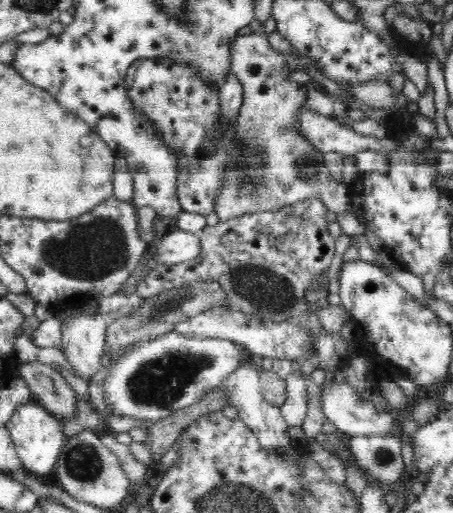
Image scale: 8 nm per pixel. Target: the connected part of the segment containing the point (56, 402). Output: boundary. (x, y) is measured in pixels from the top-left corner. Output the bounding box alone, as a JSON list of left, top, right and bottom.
[16,361,76,420]

